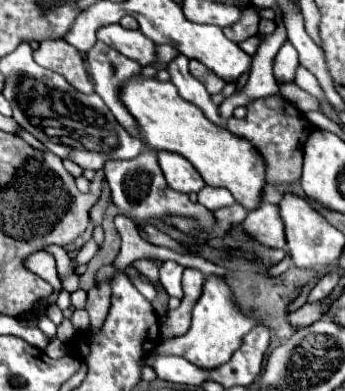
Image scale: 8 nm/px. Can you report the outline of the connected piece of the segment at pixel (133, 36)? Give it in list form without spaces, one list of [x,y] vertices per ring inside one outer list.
[[[117,22],[101,26],[97,30],[97,40],[109,44],[123,56],[137,60],[141,66],[149,66],[155,62],[155,44],[141,32],[127,30]]]

